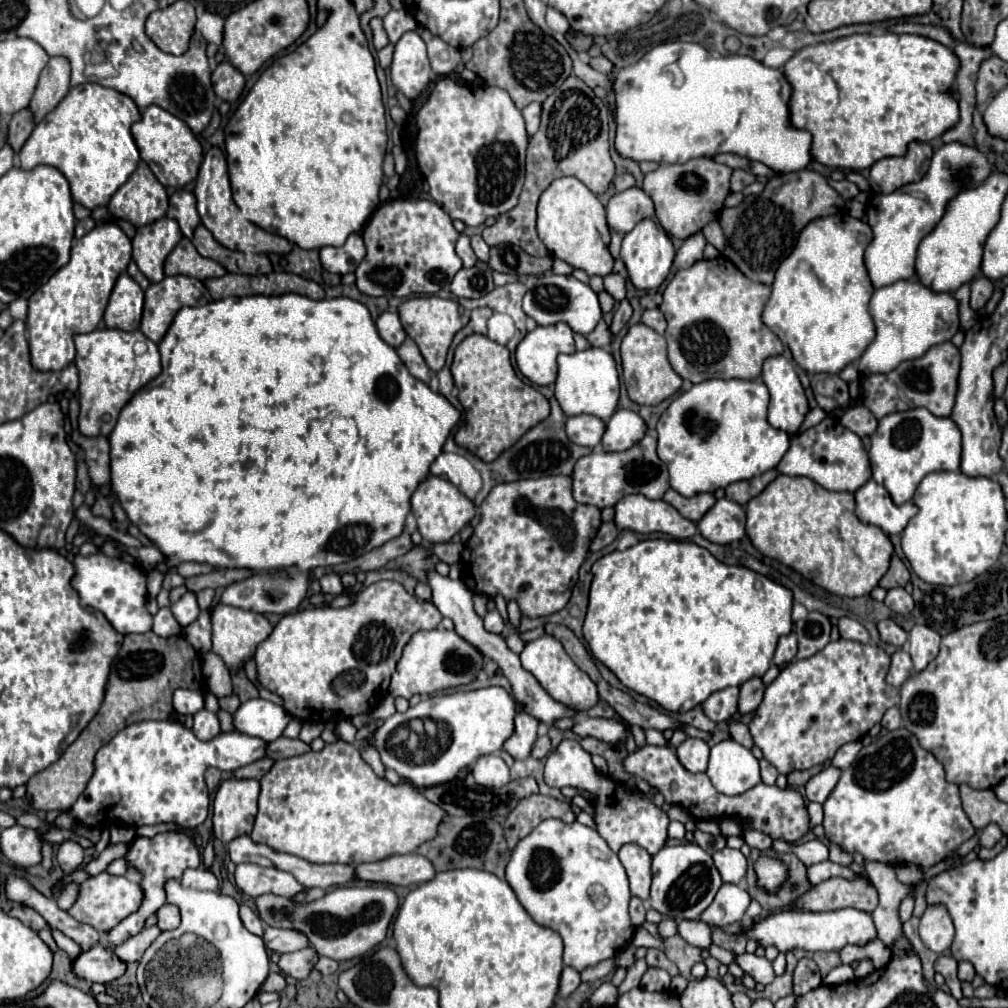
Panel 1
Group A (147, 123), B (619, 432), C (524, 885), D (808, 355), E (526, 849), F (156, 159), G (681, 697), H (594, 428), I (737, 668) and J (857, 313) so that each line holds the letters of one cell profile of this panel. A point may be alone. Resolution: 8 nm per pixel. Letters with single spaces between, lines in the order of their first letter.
A F
B
C E
D J
G I
H

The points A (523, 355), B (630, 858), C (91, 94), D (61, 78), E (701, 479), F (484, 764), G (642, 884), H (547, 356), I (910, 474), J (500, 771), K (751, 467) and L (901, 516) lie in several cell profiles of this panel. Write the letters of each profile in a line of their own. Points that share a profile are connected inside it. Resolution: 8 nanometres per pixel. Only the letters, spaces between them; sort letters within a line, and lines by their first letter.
A H
B G
C
D
E K
F J
I
L

